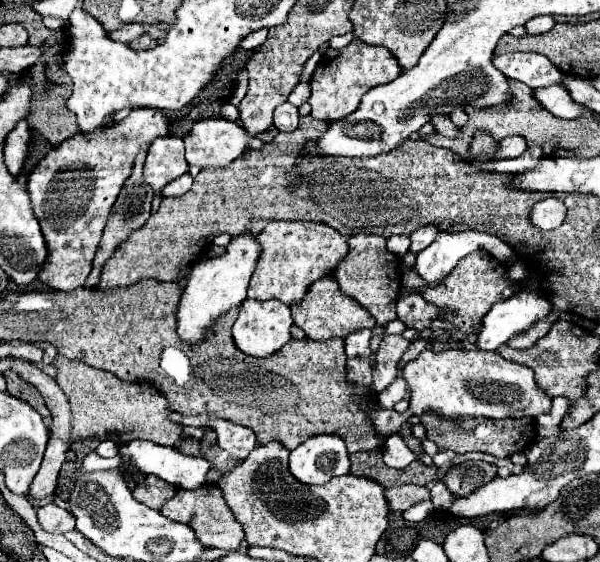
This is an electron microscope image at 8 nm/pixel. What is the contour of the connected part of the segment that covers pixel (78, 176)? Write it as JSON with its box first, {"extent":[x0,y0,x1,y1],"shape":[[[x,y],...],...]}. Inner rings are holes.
{"extent":[27,109,169,291],"shape":[[[133,109],[131,115],[127,115],[113,127],[99,127],[91,133],[77,133],[65,139],[37,163],[37,167],[27,177],[27,191],[31,197],[35,217],[41,225],[41,233],[47,243],[47,259],[37,275],[41,283],[57,291],[73,291],[77,287],[83,287],[87,275],[91,273],[91,261],[95,257],[95,249],[105,229],[111,205],[119,195],[119,187],[123,187],[123,181],[131,175],[135,153],[139,153],[139,147],[151,145],[155,137],[165,135],[169,135],[169,123],[163,113],[155,109]]]}

